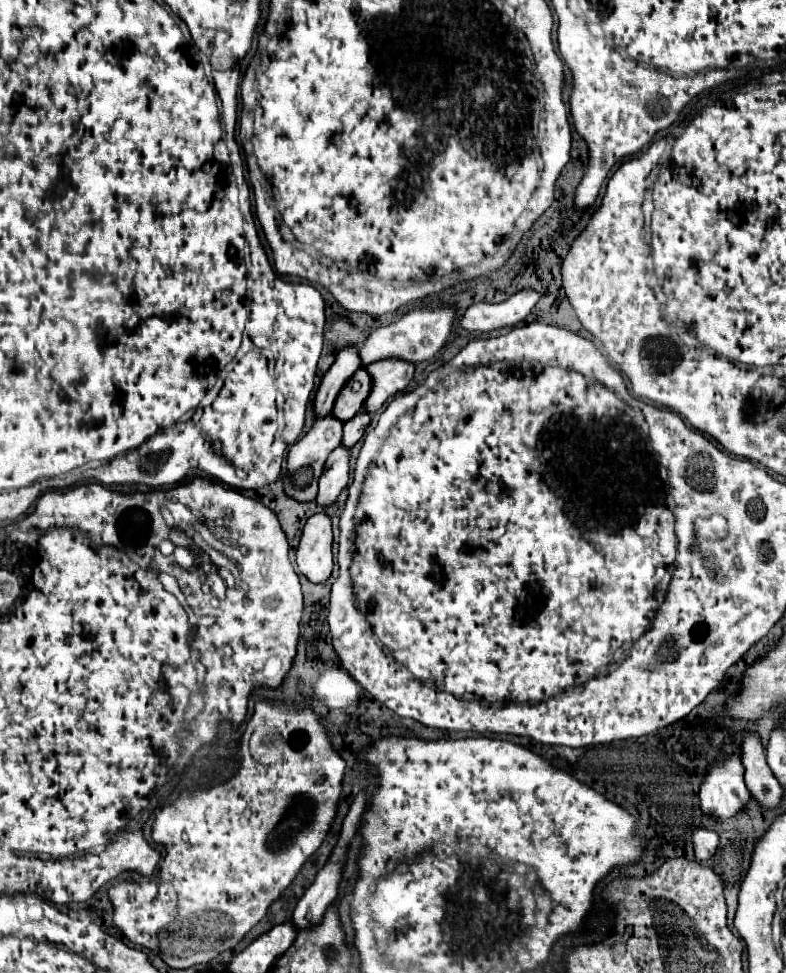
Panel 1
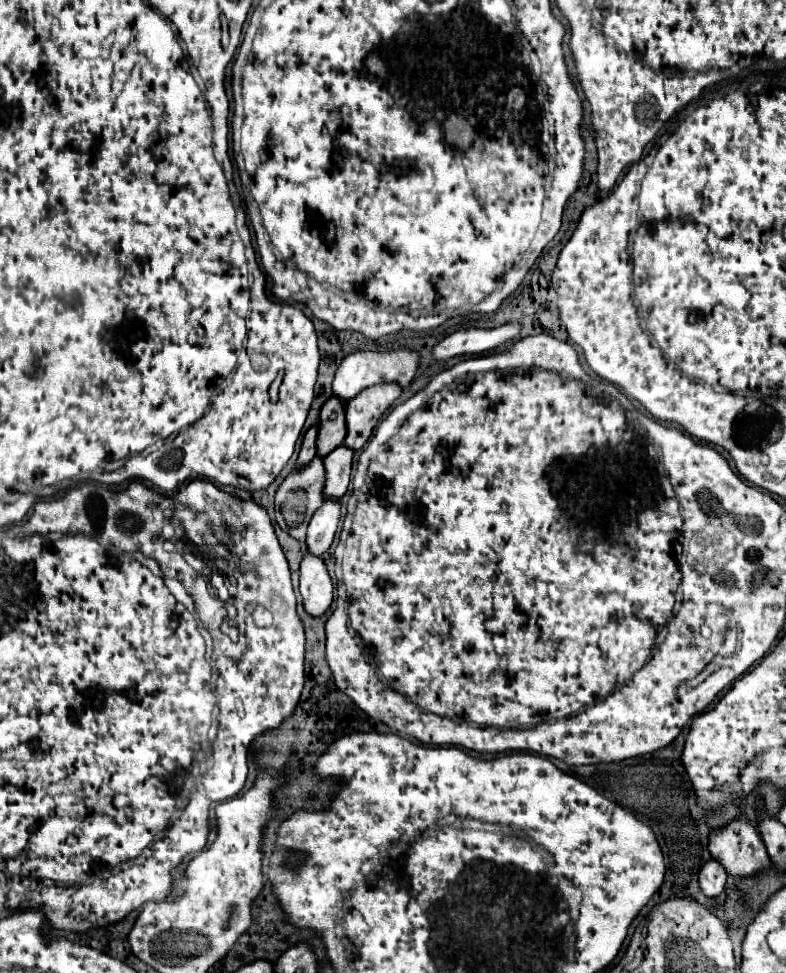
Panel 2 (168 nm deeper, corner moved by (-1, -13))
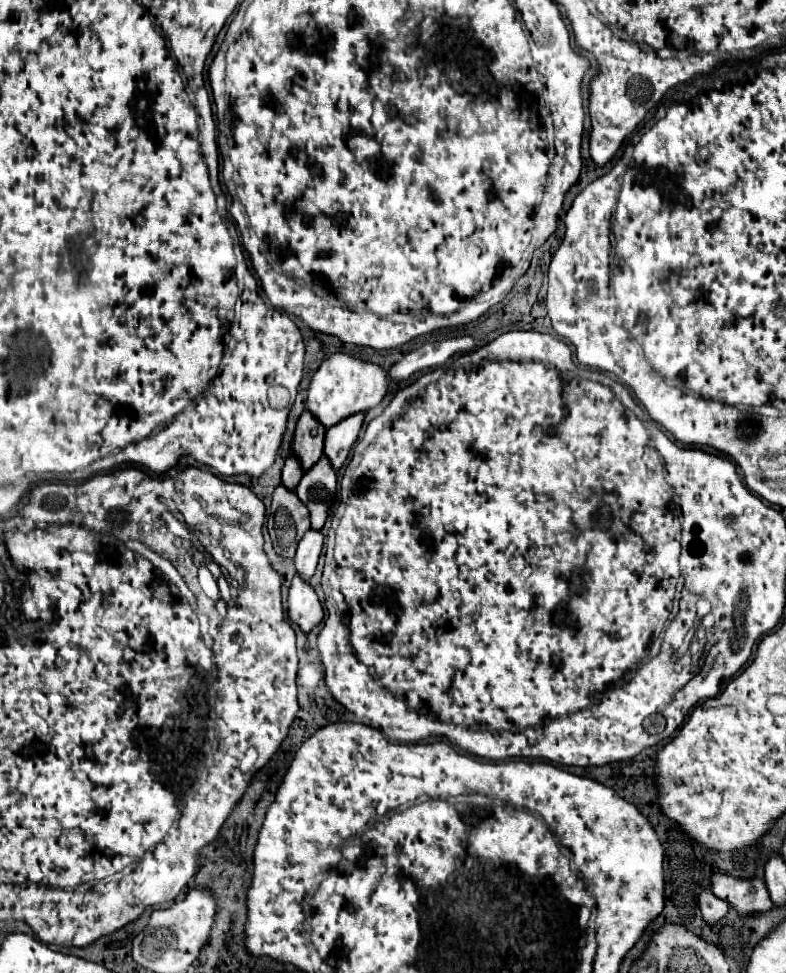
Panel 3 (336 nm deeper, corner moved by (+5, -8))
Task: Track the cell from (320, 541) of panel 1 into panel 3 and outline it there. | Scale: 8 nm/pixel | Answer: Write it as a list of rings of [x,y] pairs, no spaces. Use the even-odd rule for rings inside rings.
[[[295,575],[291,581],[287,611],[289,611],[289,619],[297,623],[303,633],[309,633],[323,619],[323,607],[315,589],[309,585],[309,581],[301,579],[299,575]]]

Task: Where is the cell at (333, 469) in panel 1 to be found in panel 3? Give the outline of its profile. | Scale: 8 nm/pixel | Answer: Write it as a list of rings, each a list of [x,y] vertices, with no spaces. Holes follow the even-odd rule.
[[[317,529],[307,531],[295,553],[295,569],[303,579],[313,577],[321,549],[323,549],[323,533]]]

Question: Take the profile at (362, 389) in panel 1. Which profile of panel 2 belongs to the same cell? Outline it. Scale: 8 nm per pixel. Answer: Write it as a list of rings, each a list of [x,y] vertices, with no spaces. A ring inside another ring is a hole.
[[[329,398],[321,406],[319,414],[319,432],[317,432],[317,456],[323,458],[333,448],[341,446],[347,436],[345,428],[345,404],[339,404],[335,398]]]

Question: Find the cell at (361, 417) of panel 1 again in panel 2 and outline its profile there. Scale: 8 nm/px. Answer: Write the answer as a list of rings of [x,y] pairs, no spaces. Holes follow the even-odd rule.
[[[339,446],[323,458],[323,466],[325,466],[323,498],[325,500],[341,500],[345,496],[349,478],[351,478],[351,460],[353,460],[353,450],[349,450],[347,446]]]

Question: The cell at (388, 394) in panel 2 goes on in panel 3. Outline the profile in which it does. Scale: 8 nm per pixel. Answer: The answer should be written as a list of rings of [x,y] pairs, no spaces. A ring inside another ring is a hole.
[[[361,411],[361,415],[351,415],[349,419],[343,419],[341,423],[337,423],[337,427],[329,427],[325,433],[325,457],[329,457],[329,461],[333,463],[335,469],[339,469],[347,455],[349,449],[353,447],[353,443],[359,437],[361,425],[363,425],[365,413]]]

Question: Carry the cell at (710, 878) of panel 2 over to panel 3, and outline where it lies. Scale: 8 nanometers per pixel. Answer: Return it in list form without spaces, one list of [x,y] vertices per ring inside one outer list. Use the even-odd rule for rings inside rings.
[[[707,887],[701,889],[697,901],[699,901],[699,909],[703,913],[703,919],[707,923],[717,923],[719,919],[723,919],[727,915],[729,905],[723,899],[717,899],[717,895],[713,895],[713,891]]]

